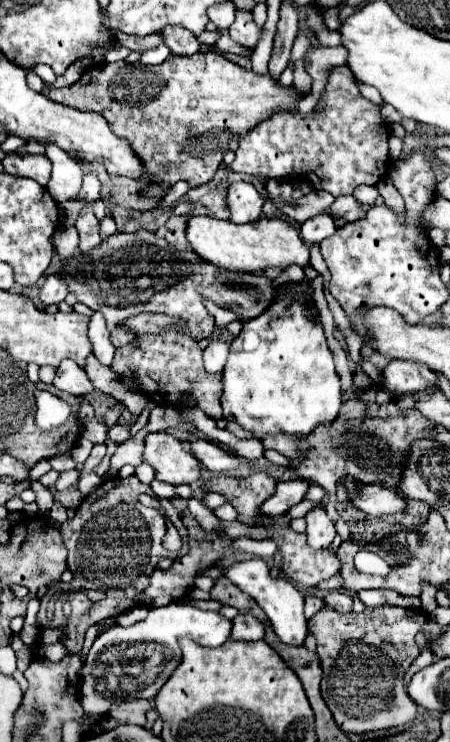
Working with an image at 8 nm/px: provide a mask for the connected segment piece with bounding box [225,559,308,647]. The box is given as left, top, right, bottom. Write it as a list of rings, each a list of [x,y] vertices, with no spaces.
[[[252,559],[252,561],[230,565],[225,571],[225,576],[256,599],[256,603],[268,615],[268,619],[270,619],[276,635],[280,637],[280,641],[284,641],[286,645],[296,645],[296,647],[304,645],[304,639],[308,635],[308,627],[306,627],[308,621],[304,617],[304,597],[292,583],[284,581],[282,577],[272,579],[264,559]]]

